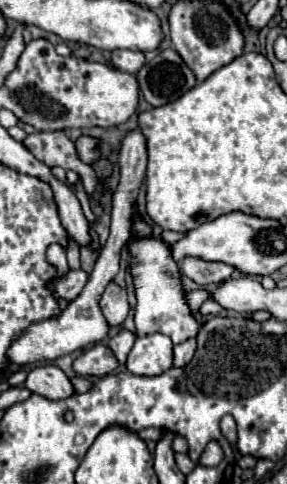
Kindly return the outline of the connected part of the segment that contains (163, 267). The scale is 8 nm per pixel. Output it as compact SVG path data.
M134 216L132 230L138 236L138 240L130 246L132 276L134 276L134 284L136 284L136 298L138 298L136 314L134 314L136 334L146 336L152 332L160 332L160 334L170 336L170 340L174 344L180 344L188 338L196 338L200 324L190 314L190 308L184 300L186 294L180 286L180 276L182 276L180 266L172 260L168 244L164 244L158 238L150 238L150 226L144 220L140 220L138 216Z

